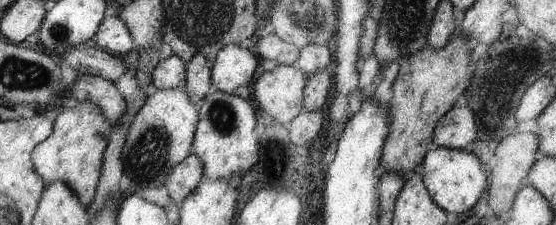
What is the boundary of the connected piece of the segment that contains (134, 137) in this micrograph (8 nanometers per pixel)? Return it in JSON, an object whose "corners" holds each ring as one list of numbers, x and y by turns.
{"corners":[[175,55,159,61,155,71,153,71,153,84,157,88,157,91,151,97,146,97,143,107,132,118,121,155,122,173,129,177,132,188,140,187,144,190,148,187,161,188,165,186,165,181,167,181,169,173,174,171,174,168,179,166,179,163,182,163,183,159,188,159,194,154,194,135,197,133,198,126,198,106,194,105,193,101,185,93,181,93,181,90,185,88,185,83,185,62]]}

